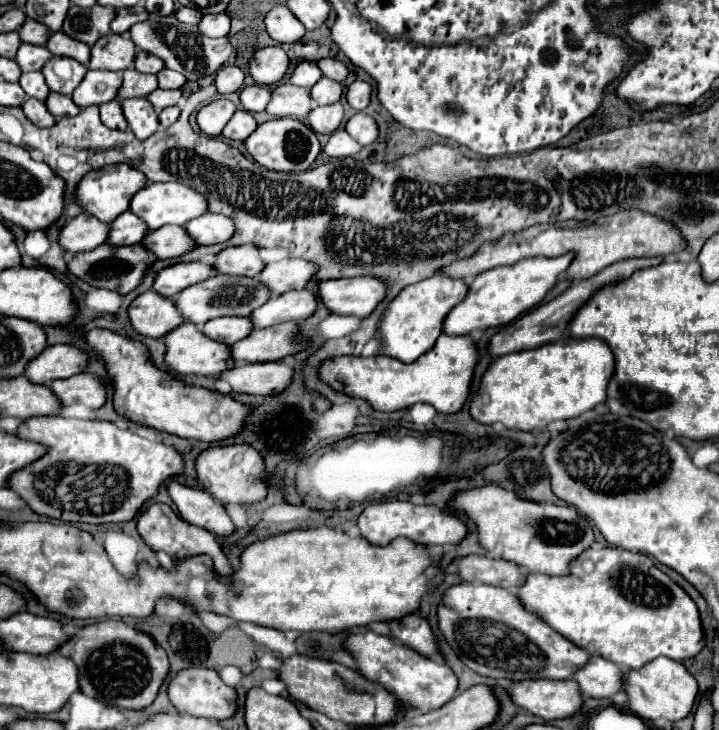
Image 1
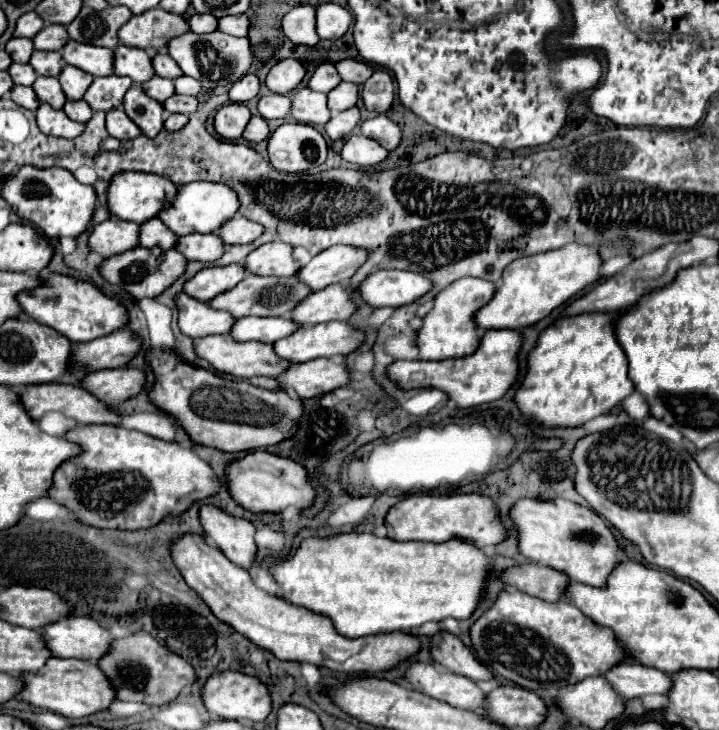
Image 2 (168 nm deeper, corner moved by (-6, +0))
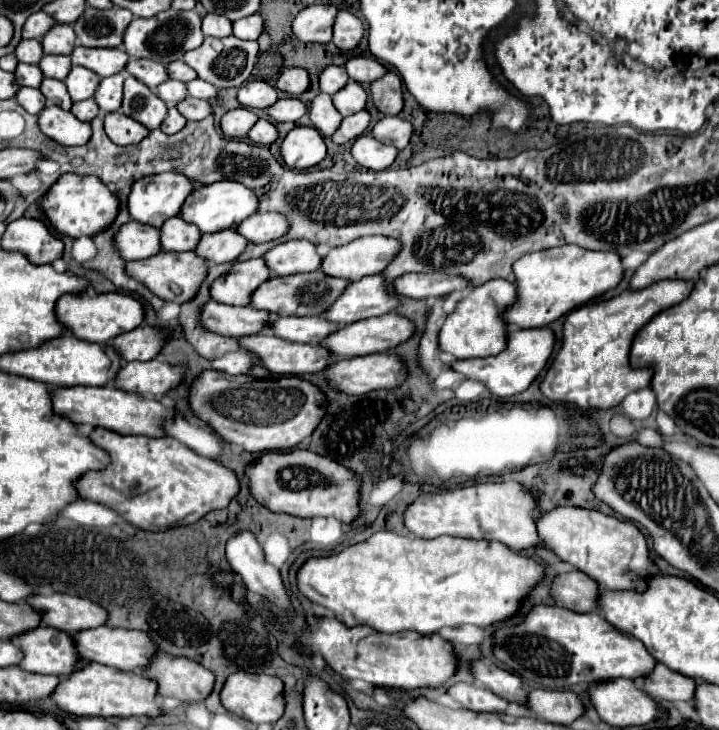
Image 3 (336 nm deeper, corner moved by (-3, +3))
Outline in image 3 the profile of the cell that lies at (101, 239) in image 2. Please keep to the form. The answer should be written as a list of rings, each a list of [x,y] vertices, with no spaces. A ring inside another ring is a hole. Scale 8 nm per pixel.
[[[129,221],[121,225],[115,235],[117,235],[117,249],[121,249],[121,257],[125,257],[125,261],[147,259],[161,251],[157,227],[143,225],[139,221]]]

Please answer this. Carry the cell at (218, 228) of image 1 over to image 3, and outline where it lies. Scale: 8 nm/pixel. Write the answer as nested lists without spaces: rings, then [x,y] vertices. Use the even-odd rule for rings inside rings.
[[[253,213],[241,221],[235,231],[241,233],[249,243],[263,243],[281,237],[287,227],[287,219],[281,213]]]

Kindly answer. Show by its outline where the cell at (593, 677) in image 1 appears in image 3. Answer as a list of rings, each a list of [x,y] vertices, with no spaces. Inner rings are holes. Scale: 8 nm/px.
[[[657,663],[649,675],[637,679],[637,685],[655,701],[691,701],[695,691],[695,679],[675,673],[663,663]]]

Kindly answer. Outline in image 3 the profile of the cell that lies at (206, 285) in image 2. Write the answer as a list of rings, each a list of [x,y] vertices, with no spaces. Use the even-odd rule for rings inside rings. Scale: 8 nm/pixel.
[[[263,259],[237,261],[231,271],[219,275],[211,285],[211,299],[227,305],[249,305],[251,293],[267,281],[271,271],[263,263]]]

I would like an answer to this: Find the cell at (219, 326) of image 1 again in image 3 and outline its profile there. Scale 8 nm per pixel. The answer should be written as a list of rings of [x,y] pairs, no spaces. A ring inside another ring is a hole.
[[[277,317],[269,323],[269,331],[275,337],[309,345],[317,345],[321,337],[325,339],[327,333],[333,333],[333,329],[337,331],[339,327],[341,325],[321,317]]]

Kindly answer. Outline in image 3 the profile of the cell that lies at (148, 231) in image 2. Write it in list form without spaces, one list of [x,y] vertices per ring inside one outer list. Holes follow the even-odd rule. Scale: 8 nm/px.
[[[171,217],[161,225],[161,251],[193,251],[201,231],[179,217]]]

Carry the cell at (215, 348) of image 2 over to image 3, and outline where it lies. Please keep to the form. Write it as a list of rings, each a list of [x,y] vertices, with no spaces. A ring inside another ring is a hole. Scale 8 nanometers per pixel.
[[[273,335],[239,337],[241,347],[257,357],[257,365],[273,375],[303,375],[317,373],[327,367],[329,353],[317,345],[291,343]]]

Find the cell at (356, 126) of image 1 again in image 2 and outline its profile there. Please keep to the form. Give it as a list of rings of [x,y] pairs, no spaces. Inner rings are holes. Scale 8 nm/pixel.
[[[378,114],[378,116],[362,122],[360,130],[364,136],[376,140],[378,144],[382,144],[388,150],[394,150],[402,140],[402,130],[386,114]]]

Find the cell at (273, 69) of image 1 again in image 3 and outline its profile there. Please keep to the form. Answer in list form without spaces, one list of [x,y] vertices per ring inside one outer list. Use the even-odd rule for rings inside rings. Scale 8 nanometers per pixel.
[[[289,67],[289,69],[283,69],[277,77],[277,83],[275,87],[283,93],[289,93],[289,95],[299,95],[303,93],[307,87],[309,87],[309,73],[301,67]]]

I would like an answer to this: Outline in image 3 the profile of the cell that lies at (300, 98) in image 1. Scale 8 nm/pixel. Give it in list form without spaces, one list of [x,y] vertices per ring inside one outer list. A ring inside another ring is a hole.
[[[319,93],[311,101],[311,105],[307,107],[307,115],[311,119],[311,125],[325,137],[331,137],[343,119],[343,115],[333,107],[331,95],[327,93]]]

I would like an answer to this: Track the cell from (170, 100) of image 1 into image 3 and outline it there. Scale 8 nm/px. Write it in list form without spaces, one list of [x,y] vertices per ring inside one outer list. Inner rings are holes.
[[[187,97],[181,105],[177,105],[177,109],[189,119],[189,121],[201,121],[209,115],[211,107],[209,107],[209,101],[203,101],[203,99],[195,99],[195,97]]]

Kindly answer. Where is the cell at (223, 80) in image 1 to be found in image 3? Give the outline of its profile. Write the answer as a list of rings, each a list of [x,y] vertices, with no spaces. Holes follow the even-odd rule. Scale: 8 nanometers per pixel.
[[[249,79],[245,85],[239,87],[237,93],[237,101],[243,107],[255,107],[255,109],[265,109],[273,105],[273,101],[277,99],[279,99],[277,89],[261,79]]]

